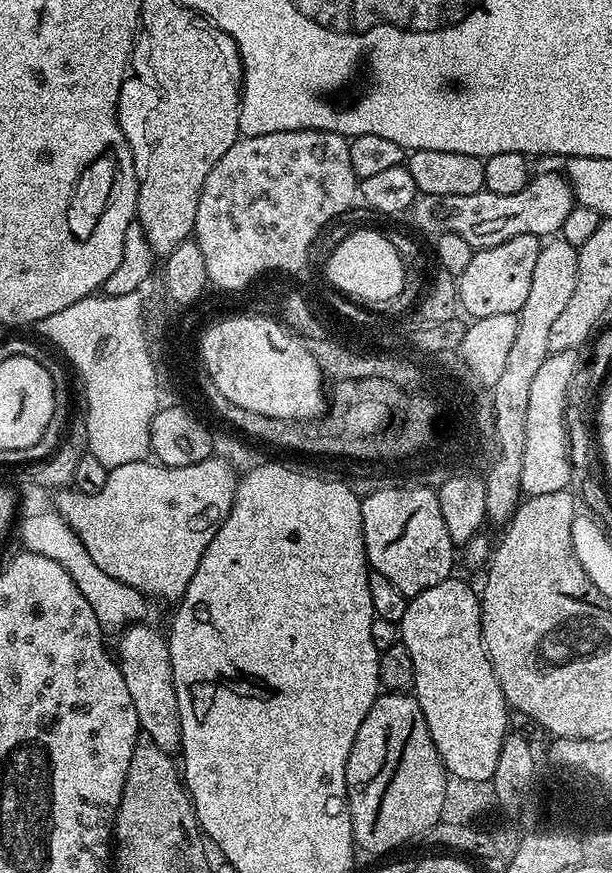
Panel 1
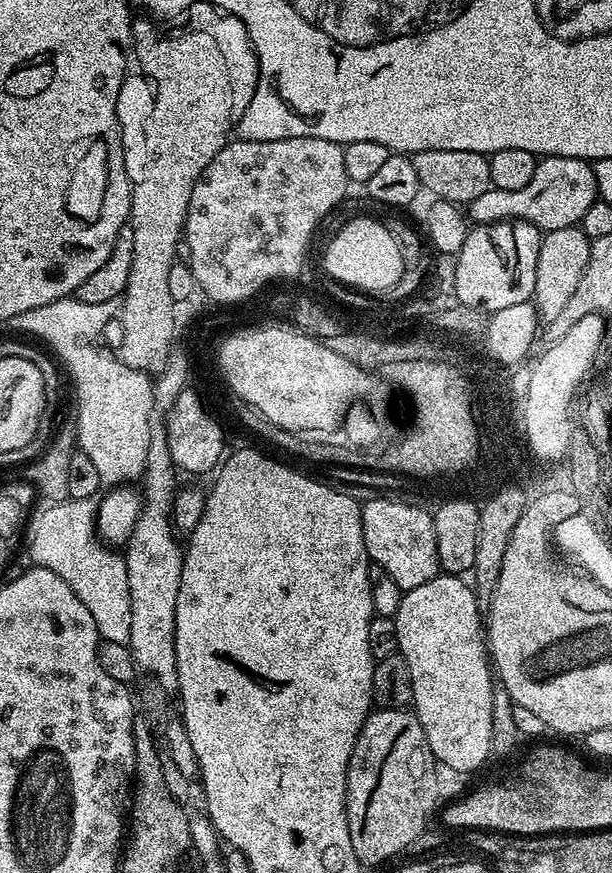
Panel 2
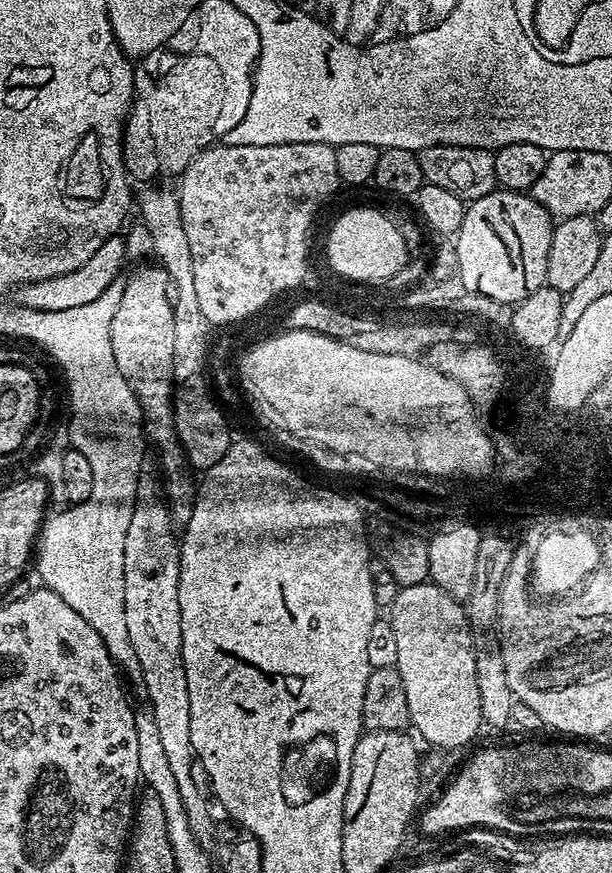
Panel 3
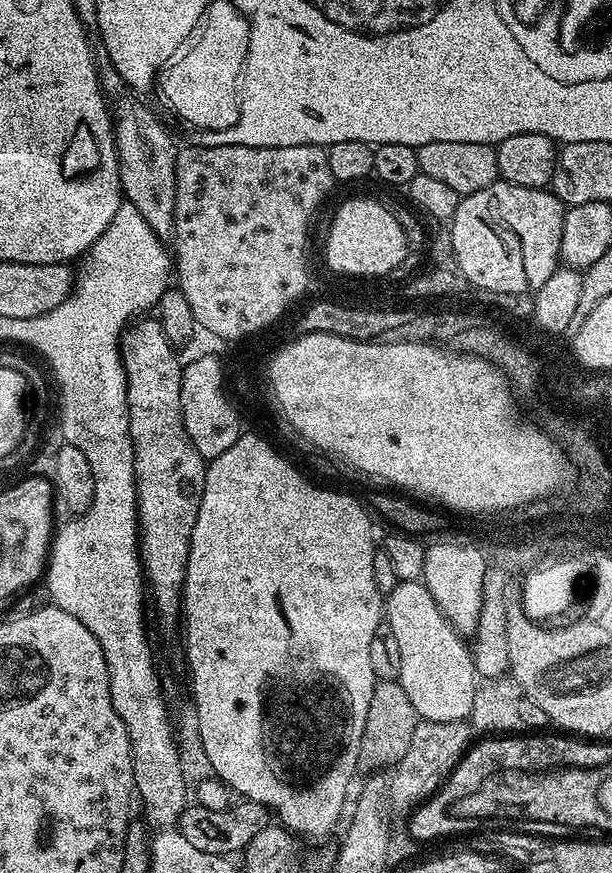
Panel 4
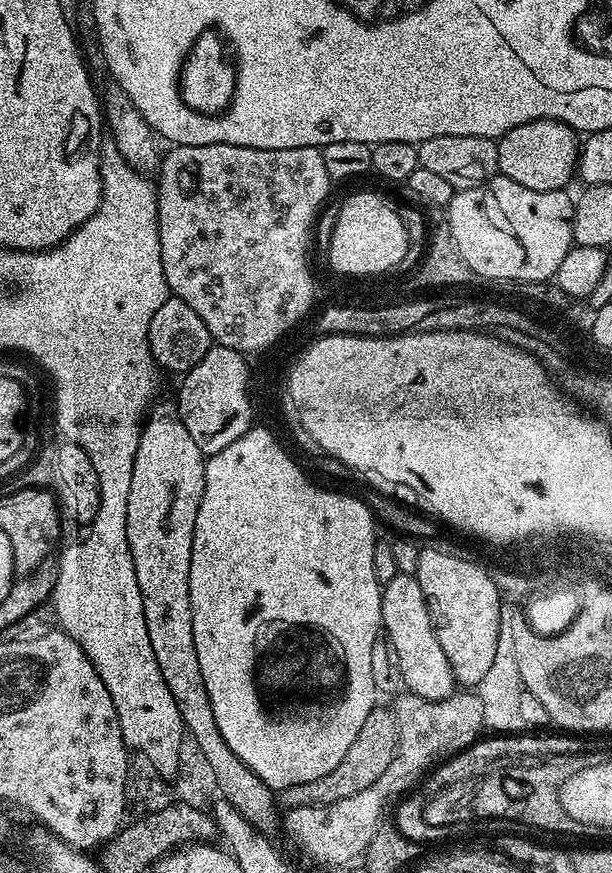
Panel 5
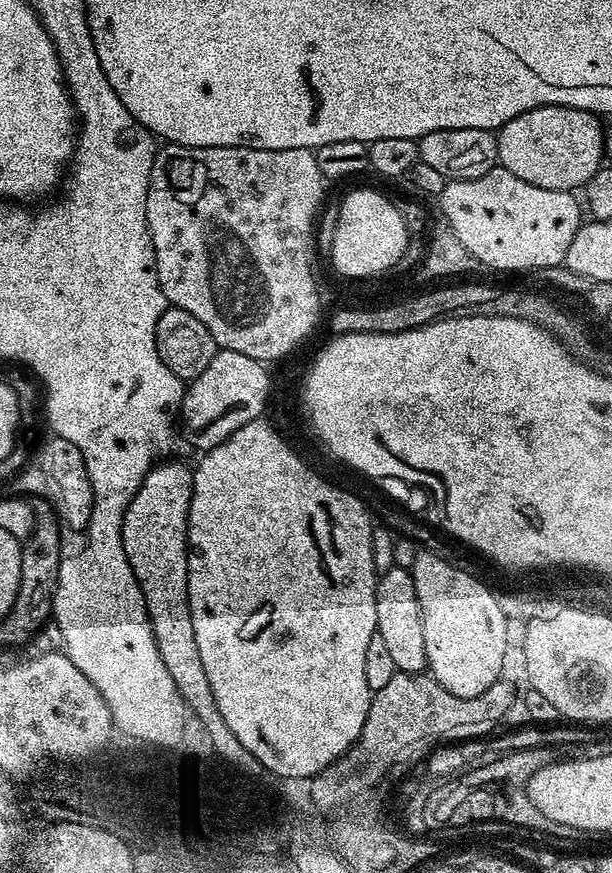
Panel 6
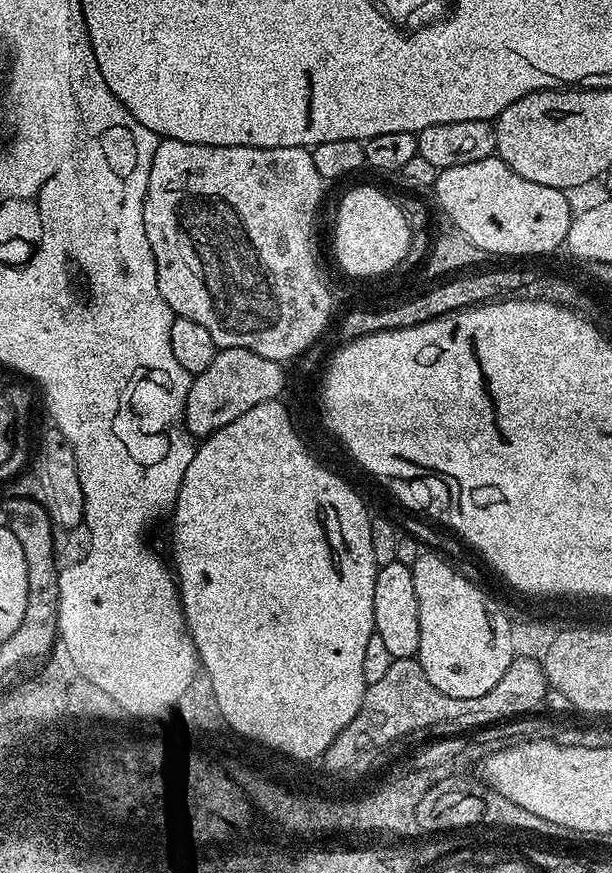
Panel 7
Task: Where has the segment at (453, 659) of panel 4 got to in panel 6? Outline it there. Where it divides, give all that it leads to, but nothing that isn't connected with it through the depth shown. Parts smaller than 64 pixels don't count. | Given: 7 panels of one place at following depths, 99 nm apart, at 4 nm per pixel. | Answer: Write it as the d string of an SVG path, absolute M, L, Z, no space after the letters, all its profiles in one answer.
M406 568L379 573L376 581L376 634L386 642L397 672L423 673L428 667L426 637L422 634L422 610L414 590L414 578Z

